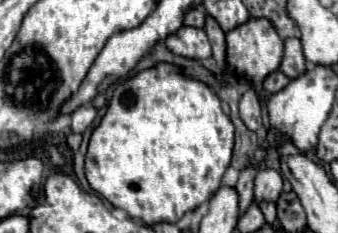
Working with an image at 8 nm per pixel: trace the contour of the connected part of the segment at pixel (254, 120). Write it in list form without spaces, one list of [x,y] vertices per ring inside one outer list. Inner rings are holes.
[[[246,90],[240,98],[240,118],[244,120],[244,124],[248,126],[248,130],[258,130],[264,122],[262,122],[262,108],[260,108],[260,100],[256,96],[254,90]]]

